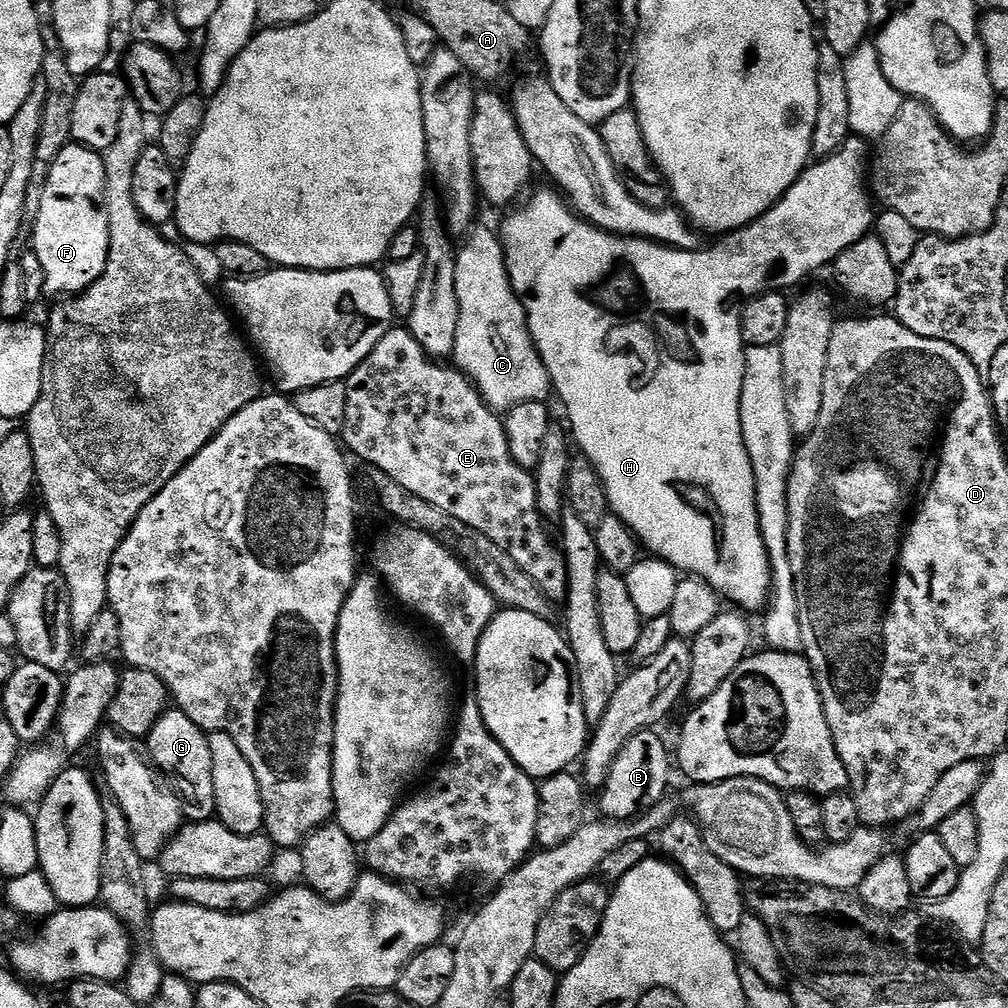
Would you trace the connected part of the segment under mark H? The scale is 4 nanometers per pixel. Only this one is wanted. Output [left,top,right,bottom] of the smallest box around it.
[502,134,874,614]

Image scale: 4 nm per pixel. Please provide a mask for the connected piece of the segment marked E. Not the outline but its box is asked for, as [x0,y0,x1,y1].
[342,326,568,602]

